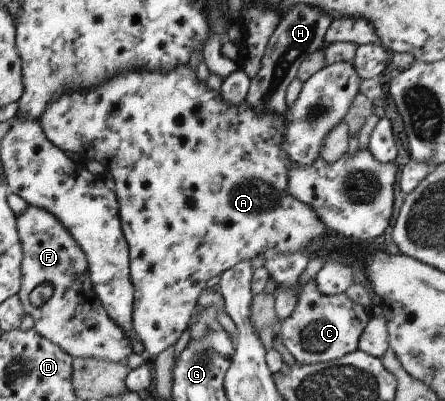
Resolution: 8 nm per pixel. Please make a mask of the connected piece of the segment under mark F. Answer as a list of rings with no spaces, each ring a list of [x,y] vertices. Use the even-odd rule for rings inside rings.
[[[32,204],[16,216],[16,222],[22,246],[22,280],[17,296],[25,314],[32,316],[36,332],[73,358],[90,357],[126,364],[128,356],[134,352],[132,342],[121,332],[120,326],[110,320],[98,300],[92,288],[86,254],[72,234],[50,212]],[[39,284],[50,284],[53,294],[42,306],[34,307],[28,296]]]

